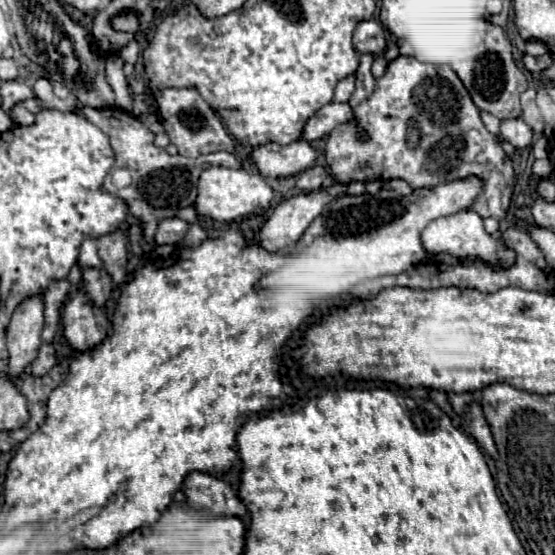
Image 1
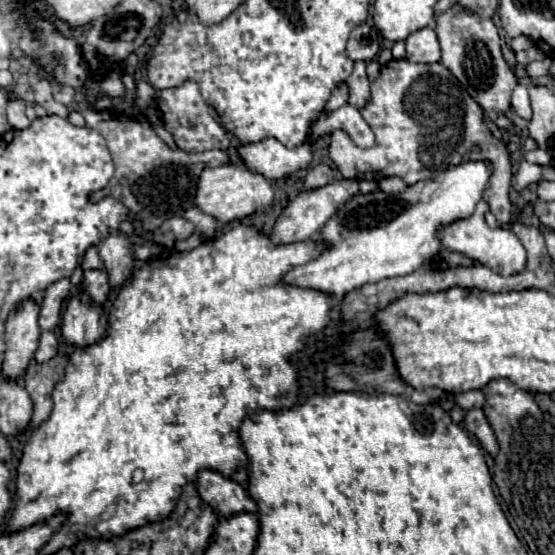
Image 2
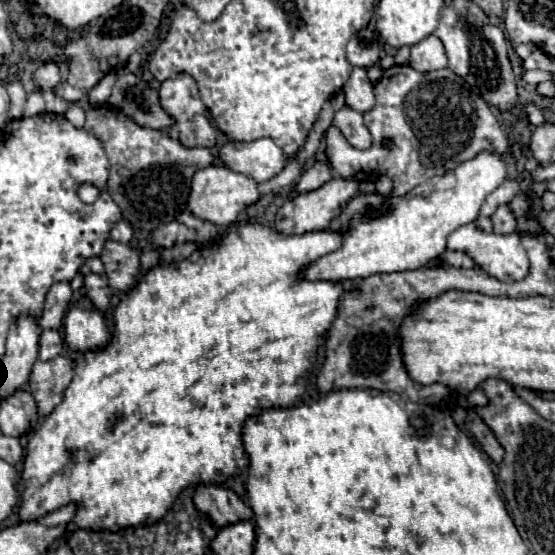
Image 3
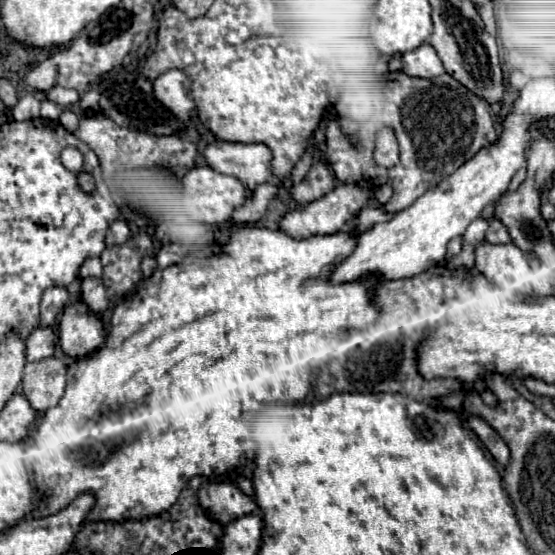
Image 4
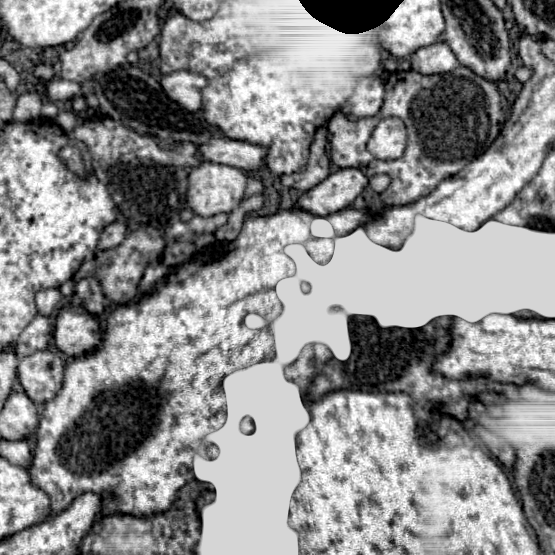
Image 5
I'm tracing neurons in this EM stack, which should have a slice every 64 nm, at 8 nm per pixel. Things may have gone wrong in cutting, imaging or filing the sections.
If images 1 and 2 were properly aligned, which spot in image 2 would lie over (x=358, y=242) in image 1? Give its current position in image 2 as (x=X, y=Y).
(x=366, y=243)

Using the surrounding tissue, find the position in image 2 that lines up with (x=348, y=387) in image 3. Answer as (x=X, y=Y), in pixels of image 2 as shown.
(x=352, y=392)

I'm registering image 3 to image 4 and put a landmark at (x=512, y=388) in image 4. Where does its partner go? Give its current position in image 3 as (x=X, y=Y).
(x=507, y=392)

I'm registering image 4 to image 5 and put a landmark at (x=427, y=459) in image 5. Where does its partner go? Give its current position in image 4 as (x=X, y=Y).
(x=422, y=455)

